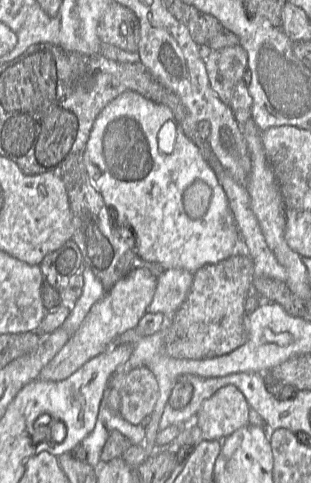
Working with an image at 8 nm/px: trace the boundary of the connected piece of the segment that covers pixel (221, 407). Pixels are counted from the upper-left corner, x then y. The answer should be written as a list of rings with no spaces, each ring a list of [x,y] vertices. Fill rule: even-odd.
[[[226,385],[202,403],[191,424],[200,429],[202,440],[222,442],[249,424],[249,410],[244,394],[237,387]]]

